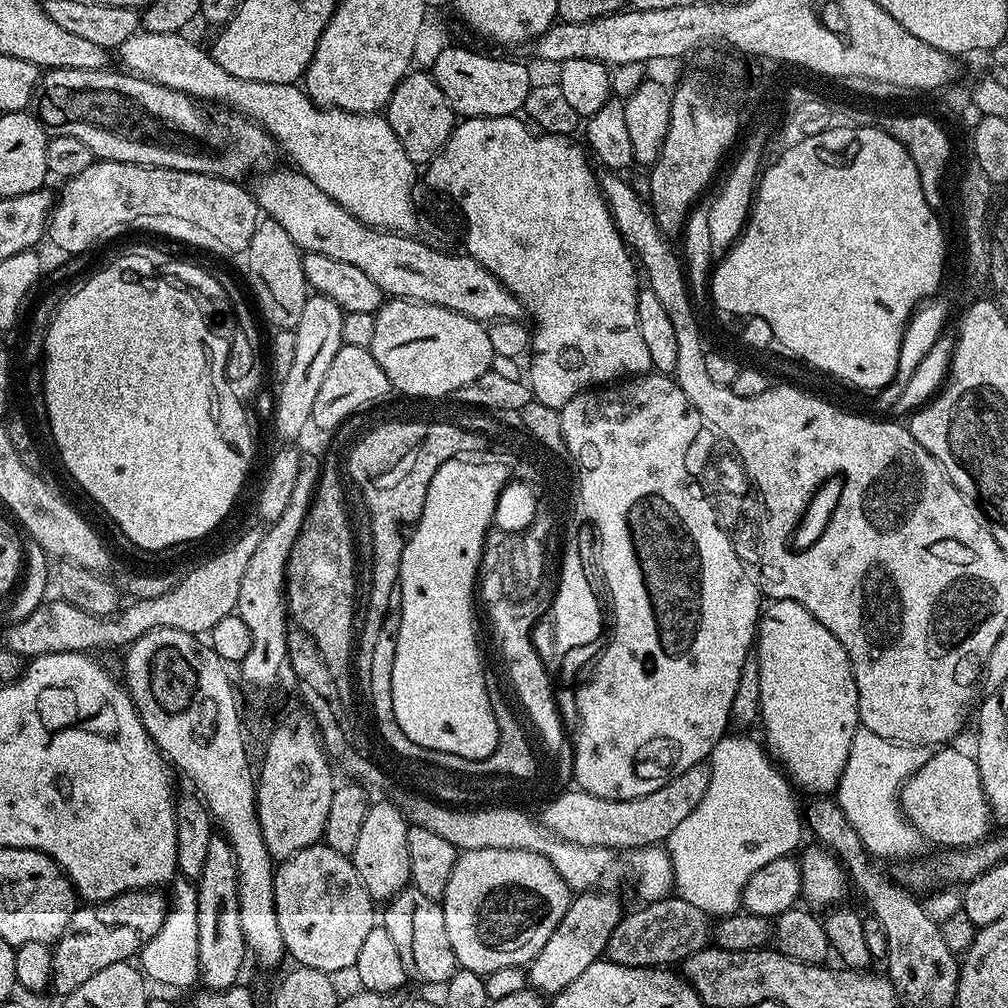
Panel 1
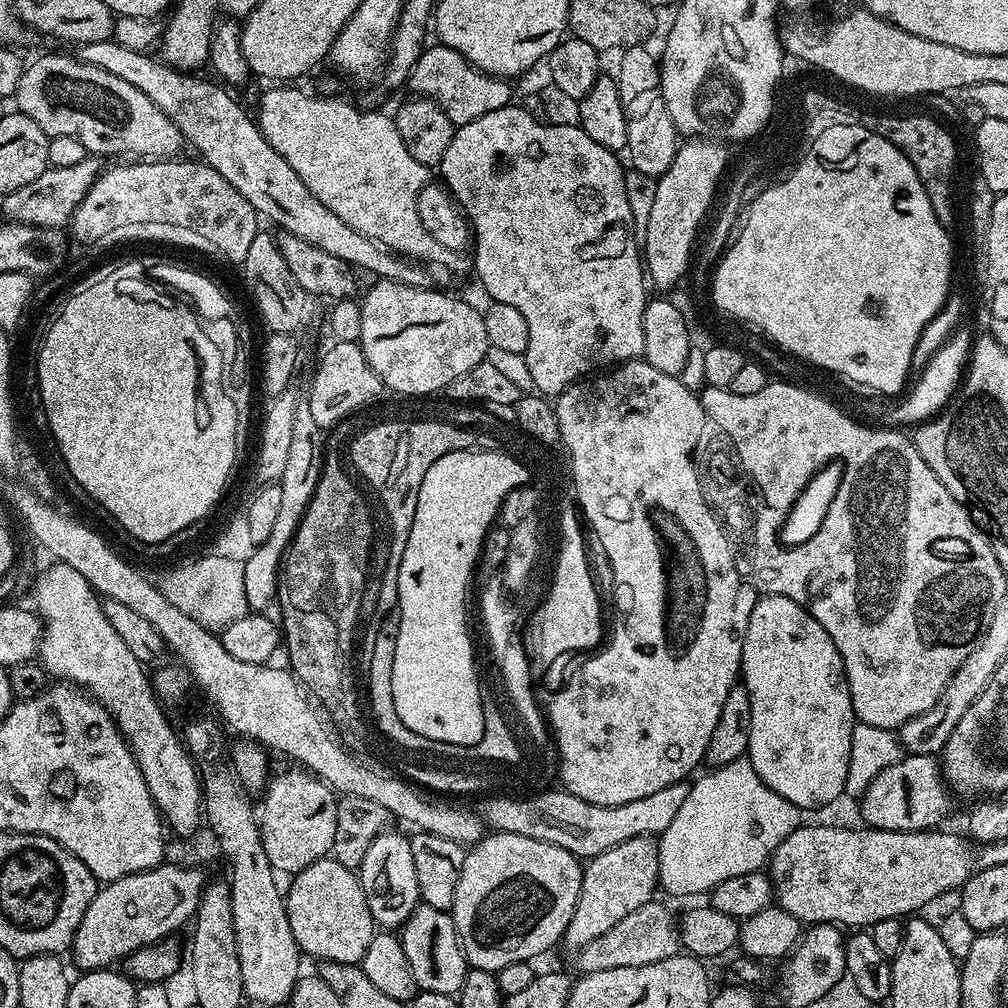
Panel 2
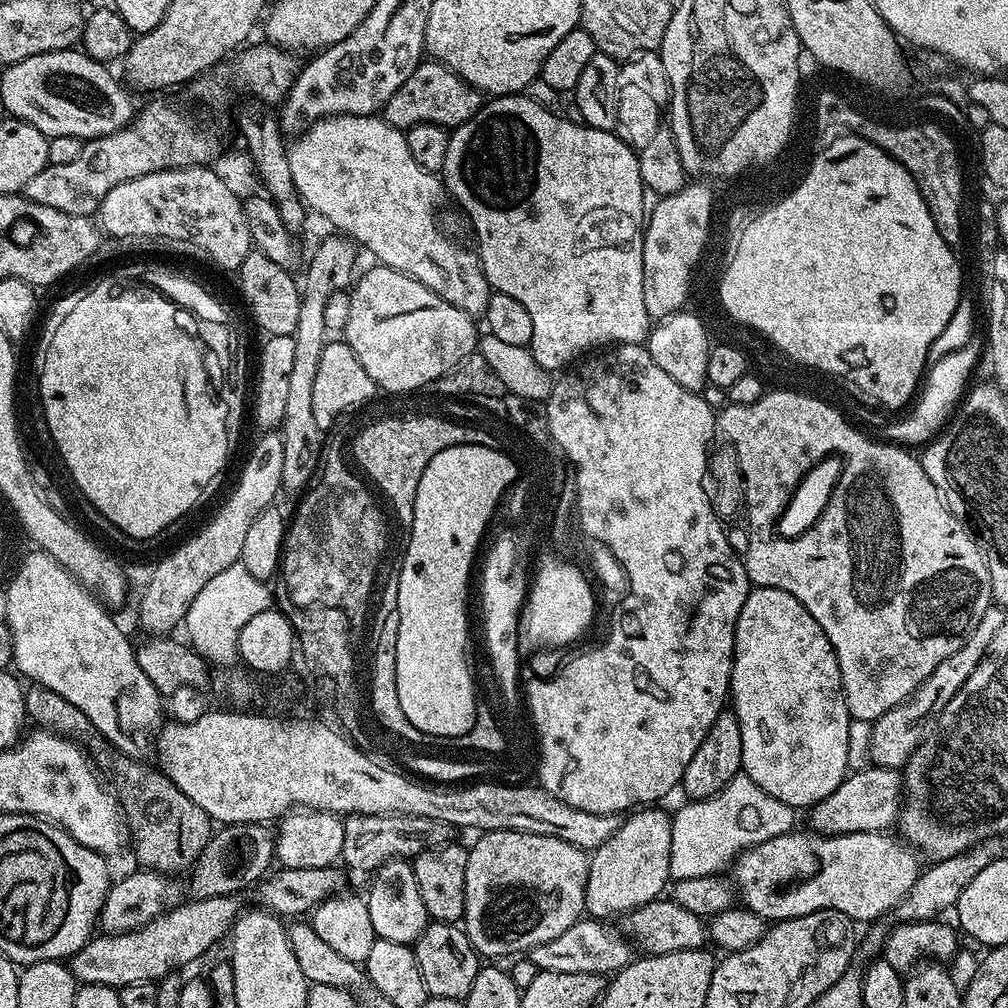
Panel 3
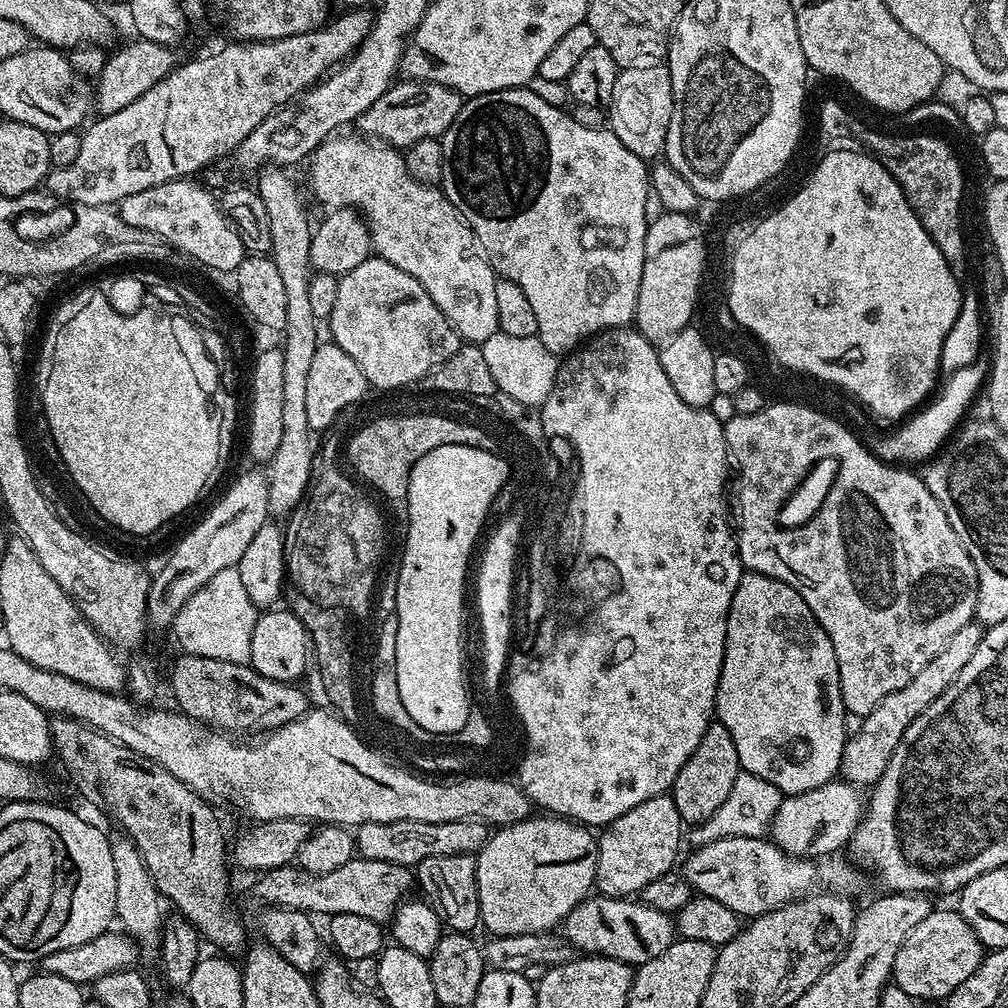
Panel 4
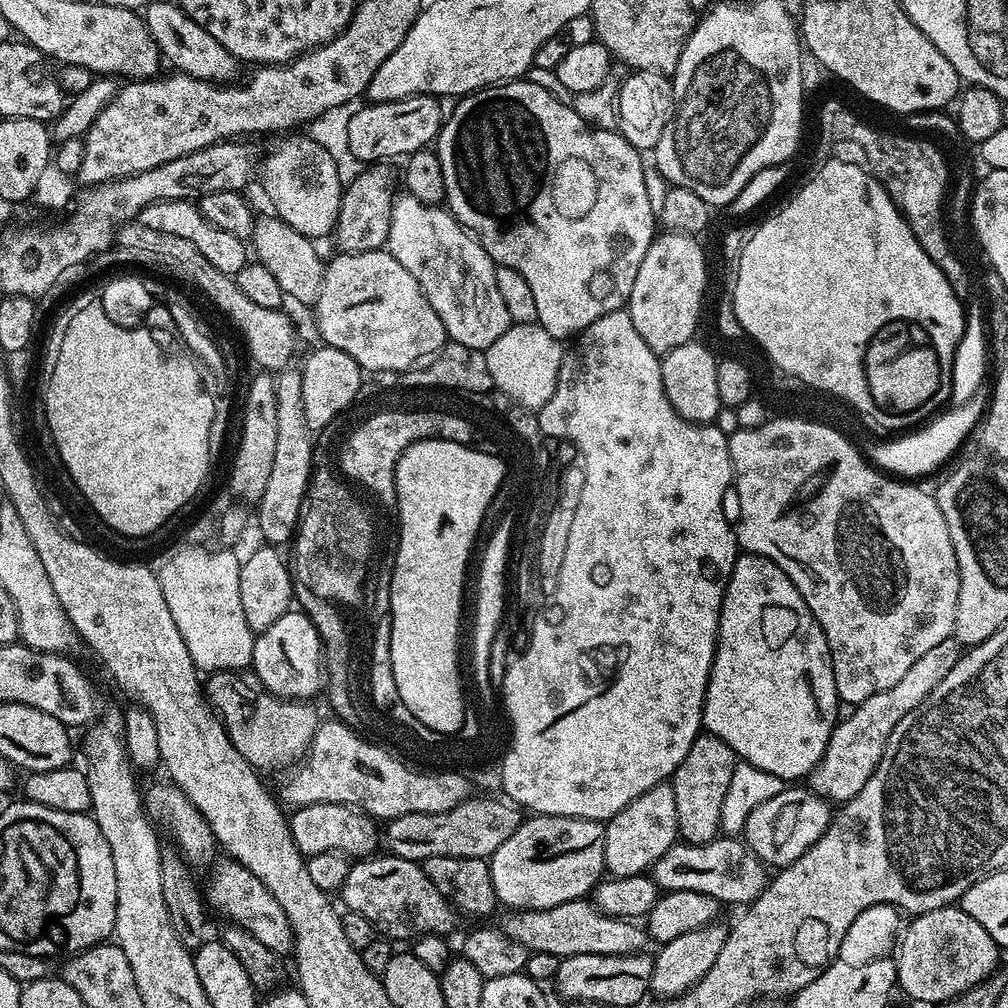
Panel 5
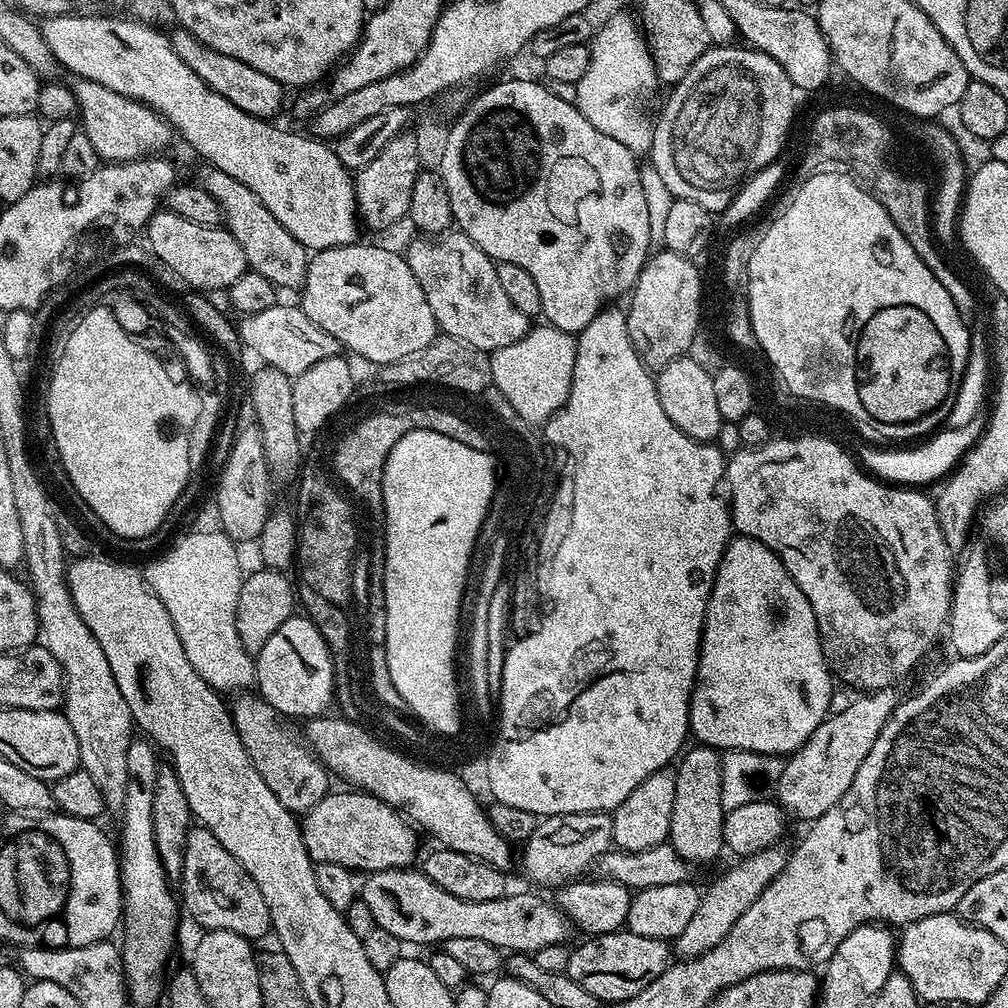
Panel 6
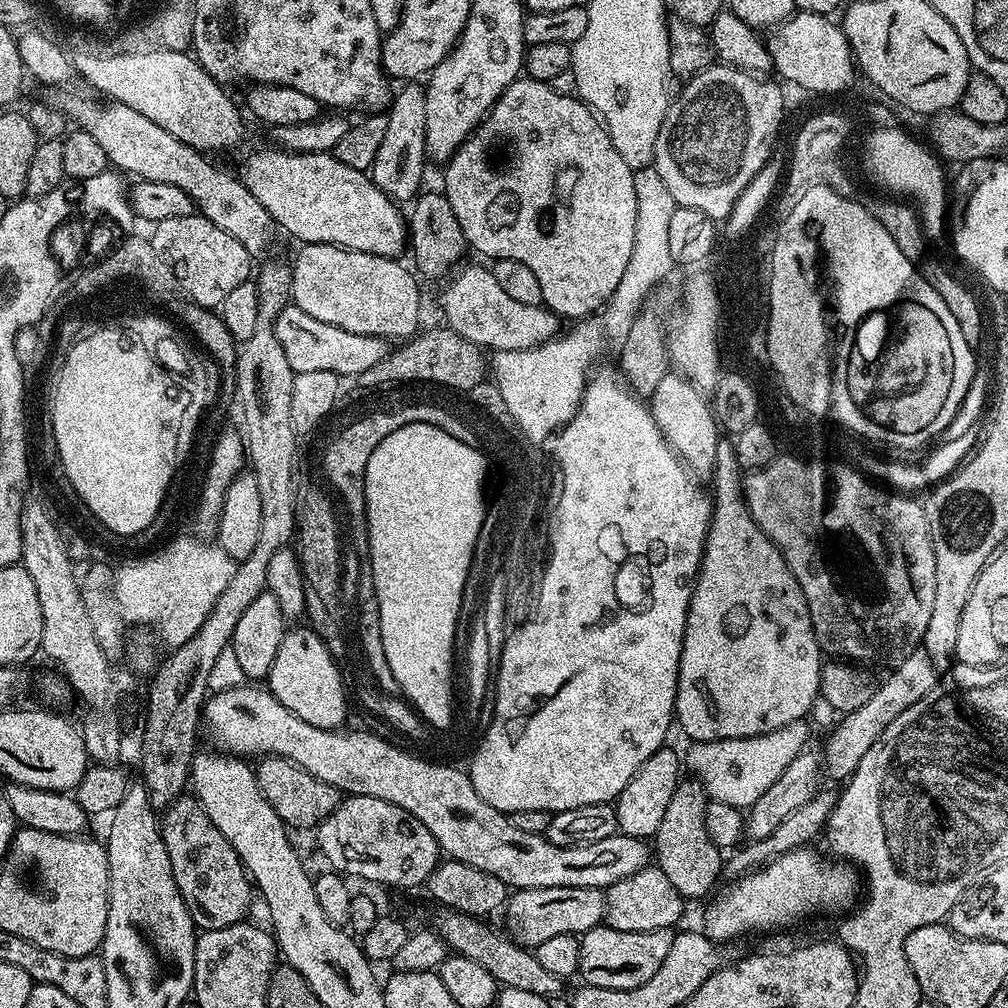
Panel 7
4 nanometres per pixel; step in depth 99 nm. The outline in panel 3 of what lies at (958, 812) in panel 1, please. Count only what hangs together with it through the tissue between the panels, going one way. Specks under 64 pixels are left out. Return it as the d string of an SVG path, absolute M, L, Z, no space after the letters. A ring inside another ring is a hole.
M869 766L845 776L843 782L822 802L813 804L811 831L826 836L851 832L884 832L897 823L902 803L902 776L895 768Z

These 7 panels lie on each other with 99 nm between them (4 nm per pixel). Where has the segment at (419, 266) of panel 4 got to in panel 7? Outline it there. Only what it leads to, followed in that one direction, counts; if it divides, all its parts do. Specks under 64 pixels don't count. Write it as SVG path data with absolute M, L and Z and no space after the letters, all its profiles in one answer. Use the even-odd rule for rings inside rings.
M491 267L463 268L447 281L449 284L440 296L443 323L462 334L462 338L474 342L481 350L492 348L491 351L497 353L533 348L557 335L555 312L543 306L522 306L522 302L514 302L514 298L508 297L502 286L498 286Z

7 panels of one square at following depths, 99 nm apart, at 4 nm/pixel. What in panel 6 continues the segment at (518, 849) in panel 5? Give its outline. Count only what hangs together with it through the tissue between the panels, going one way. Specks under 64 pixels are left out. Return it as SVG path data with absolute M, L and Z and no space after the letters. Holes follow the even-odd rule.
M581 810L578 814L546 816L537 823L534 834L523 841L524 872L534 883L549 884L556 890L583 877L587 873L584 871L589 871L596 859L612 847L612 818L607 811Z

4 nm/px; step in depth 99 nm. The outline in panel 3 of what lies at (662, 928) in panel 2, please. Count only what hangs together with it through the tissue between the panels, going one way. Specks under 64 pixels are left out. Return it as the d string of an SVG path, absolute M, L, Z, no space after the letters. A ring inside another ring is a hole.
M582 918L574 926L570 926L570 930L558 934L558 938L531 948L526 959L534 962L534 966L538 966L541 972L598 974L602 977L621 972L634 959L634 945L619 927L610 928L606 924L609 923L596 918Z

